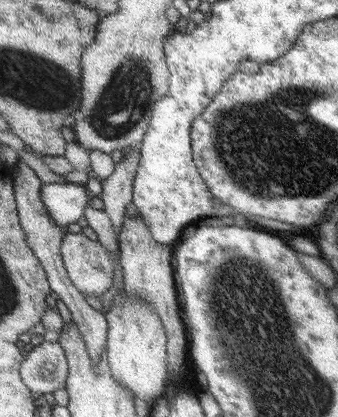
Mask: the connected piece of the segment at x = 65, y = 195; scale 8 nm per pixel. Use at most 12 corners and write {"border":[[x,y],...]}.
{"border":[[47,183],[43,200],[67,233],[85,216],[86,186]]}

